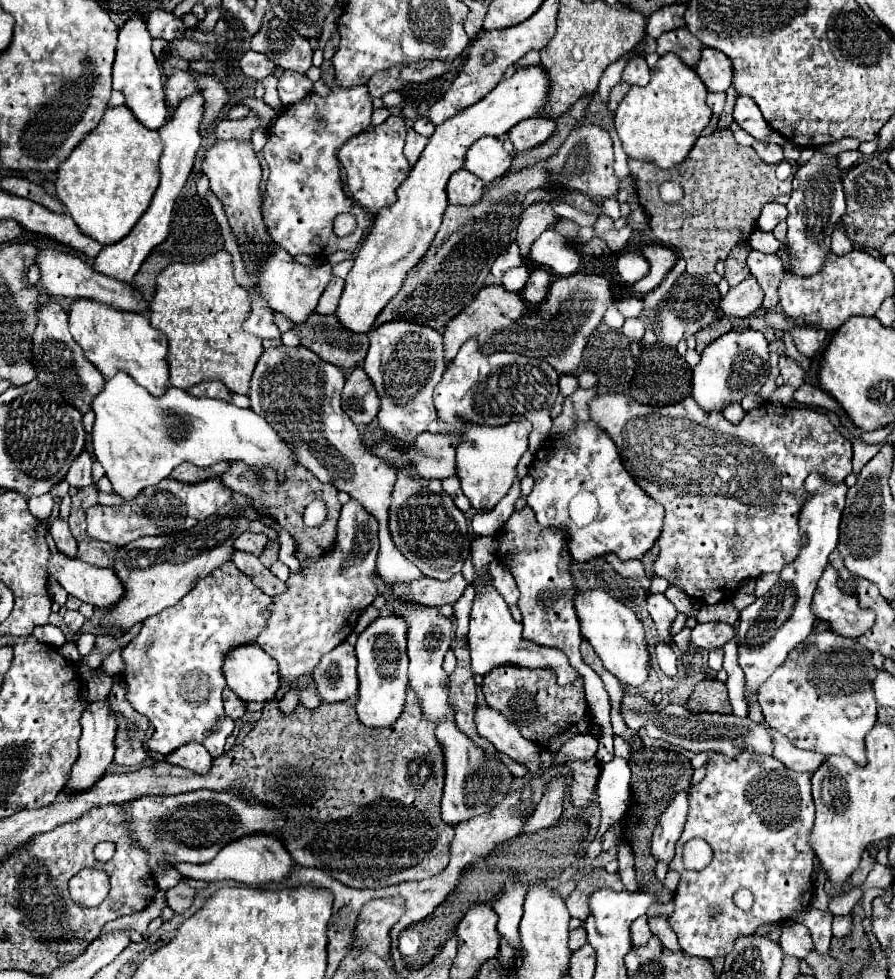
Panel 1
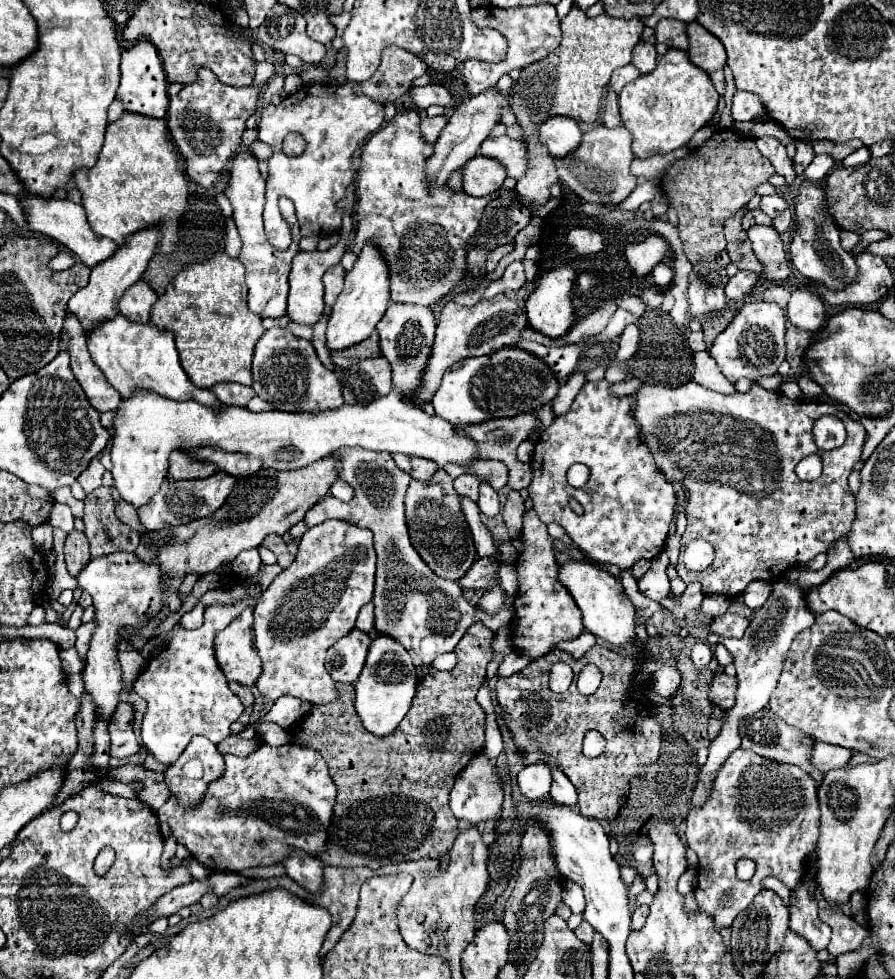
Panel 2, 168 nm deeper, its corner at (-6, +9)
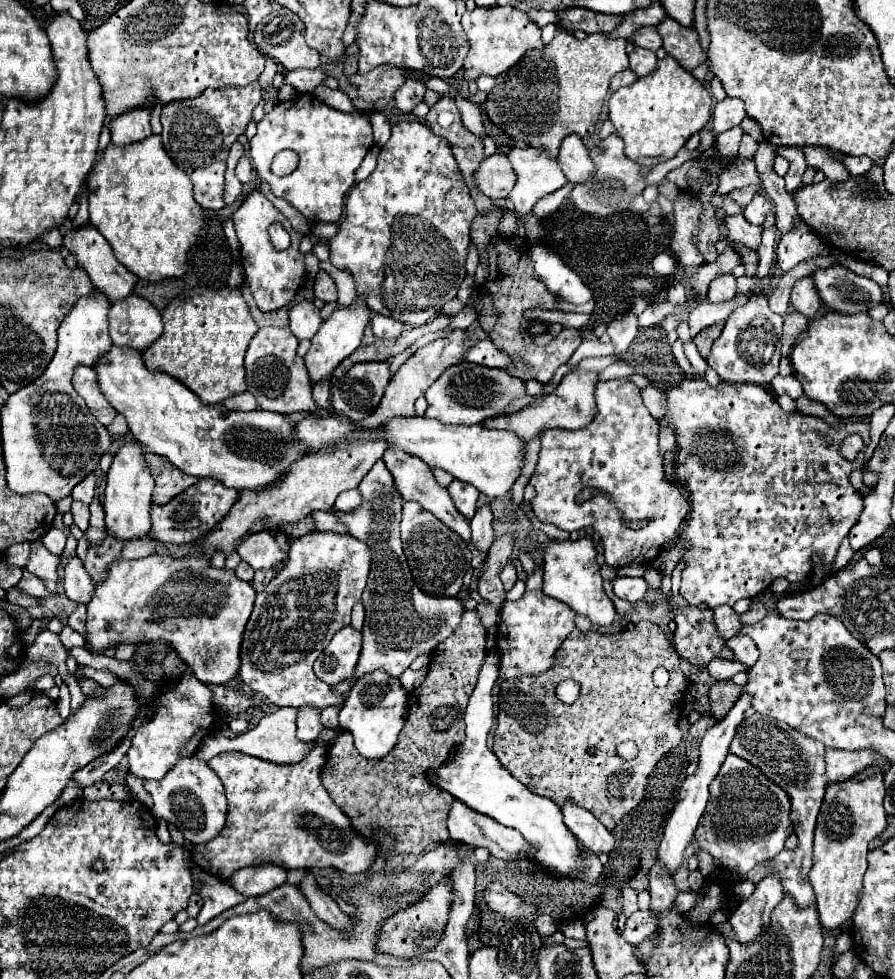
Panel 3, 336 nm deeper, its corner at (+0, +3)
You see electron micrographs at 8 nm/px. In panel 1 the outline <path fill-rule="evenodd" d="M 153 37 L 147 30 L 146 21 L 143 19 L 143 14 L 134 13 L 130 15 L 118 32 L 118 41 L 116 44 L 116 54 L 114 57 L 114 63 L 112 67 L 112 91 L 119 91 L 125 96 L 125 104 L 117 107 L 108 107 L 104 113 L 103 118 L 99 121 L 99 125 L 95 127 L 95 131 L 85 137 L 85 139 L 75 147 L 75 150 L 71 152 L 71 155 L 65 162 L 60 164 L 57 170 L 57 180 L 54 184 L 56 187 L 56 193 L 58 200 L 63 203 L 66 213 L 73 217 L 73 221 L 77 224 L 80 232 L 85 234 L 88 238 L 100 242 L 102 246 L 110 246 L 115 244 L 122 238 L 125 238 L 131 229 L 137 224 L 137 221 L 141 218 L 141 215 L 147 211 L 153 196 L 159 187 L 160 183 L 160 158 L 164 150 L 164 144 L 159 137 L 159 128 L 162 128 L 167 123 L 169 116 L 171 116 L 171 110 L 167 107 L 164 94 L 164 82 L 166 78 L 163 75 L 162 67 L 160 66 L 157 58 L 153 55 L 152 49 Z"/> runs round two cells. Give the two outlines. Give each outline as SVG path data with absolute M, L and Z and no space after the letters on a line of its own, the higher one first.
M143 14L130 15L118 32L116 54L112 67L112 91L119 91L125 96L125 106L131 110L140 124L159 131L167 123L171 110L167 107L164 94L162 67L153 55L153 37L147 30Z
M127 106L106 108L95 131L60 164L54 182L58 200L82 234L110 246L131 232L159 187L163 150L158 131L140 124Z

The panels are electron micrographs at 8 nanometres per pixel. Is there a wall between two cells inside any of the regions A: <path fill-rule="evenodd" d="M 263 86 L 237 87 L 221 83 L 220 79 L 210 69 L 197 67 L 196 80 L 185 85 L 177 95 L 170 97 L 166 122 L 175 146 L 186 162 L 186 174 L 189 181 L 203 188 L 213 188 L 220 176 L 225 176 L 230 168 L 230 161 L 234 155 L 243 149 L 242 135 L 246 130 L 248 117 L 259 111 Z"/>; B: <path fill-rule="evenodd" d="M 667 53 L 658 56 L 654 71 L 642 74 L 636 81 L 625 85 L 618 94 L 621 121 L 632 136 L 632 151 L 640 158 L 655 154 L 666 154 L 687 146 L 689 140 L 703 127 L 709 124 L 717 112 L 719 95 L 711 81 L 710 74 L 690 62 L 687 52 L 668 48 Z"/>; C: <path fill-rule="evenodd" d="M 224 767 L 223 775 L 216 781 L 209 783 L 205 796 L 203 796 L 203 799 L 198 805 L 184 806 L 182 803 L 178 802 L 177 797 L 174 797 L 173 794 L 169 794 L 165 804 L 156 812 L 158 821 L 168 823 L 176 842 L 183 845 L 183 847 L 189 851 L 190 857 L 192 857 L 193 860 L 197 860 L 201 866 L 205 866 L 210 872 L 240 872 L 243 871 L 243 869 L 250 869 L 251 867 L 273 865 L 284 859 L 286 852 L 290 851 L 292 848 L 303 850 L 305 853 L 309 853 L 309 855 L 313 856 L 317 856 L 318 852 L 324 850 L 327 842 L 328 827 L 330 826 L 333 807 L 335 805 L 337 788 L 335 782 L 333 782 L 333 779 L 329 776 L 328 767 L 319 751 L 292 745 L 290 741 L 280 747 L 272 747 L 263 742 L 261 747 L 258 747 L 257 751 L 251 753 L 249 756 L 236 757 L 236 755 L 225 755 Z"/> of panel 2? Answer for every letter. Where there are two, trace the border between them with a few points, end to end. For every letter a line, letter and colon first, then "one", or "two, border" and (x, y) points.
A: one
B: one
C: one

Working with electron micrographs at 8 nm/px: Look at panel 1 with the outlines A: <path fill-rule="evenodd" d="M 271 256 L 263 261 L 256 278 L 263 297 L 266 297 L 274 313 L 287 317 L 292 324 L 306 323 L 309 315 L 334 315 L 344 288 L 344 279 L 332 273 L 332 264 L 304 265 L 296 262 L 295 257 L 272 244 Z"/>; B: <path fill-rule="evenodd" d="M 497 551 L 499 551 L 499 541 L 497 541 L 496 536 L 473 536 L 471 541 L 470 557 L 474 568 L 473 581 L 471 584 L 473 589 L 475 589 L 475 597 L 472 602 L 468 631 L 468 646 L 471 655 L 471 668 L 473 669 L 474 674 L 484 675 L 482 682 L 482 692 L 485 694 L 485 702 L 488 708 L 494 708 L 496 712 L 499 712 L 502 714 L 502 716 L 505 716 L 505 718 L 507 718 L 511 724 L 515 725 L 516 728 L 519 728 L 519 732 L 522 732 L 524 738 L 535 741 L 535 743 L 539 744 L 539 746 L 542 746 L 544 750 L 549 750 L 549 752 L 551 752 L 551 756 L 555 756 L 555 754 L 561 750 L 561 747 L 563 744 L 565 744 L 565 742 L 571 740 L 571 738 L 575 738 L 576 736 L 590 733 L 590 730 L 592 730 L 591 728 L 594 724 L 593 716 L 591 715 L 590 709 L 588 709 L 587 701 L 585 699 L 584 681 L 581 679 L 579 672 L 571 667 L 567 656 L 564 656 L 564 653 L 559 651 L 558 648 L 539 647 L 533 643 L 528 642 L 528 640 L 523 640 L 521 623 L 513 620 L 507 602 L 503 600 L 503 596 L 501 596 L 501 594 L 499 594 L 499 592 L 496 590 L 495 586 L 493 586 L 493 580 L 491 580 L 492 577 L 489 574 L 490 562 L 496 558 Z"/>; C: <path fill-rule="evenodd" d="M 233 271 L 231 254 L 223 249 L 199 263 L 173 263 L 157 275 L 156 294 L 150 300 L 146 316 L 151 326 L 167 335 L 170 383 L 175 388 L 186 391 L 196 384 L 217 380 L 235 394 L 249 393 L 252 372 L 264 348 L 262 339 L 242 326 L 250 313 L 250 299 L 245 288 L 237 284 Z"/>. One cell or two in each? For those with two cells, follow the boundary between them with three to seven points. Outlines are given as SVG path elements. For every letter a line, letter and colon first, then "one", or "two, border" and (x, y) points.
A: two, border (334, 275), (320, 295), (314, 312)
B: two, border (484, 675), (494, 668), (510, 665), (524, 668), (548, 668), (561, 685), (580, 678)
C: one

